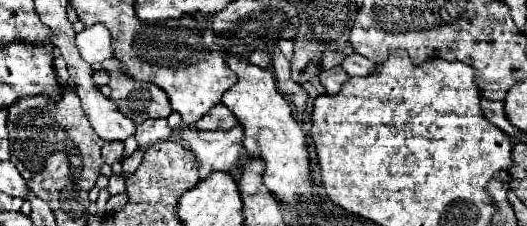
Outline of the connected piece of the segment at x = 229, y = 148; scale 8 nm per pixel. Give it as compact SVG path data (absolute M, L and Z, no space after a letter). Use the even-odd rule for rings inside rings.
M242 126L226 132L200 132L196 128L184 128L182 138L200 162L200 178L206 178L210 172L216 170L228 172L240 160L244 130Z

